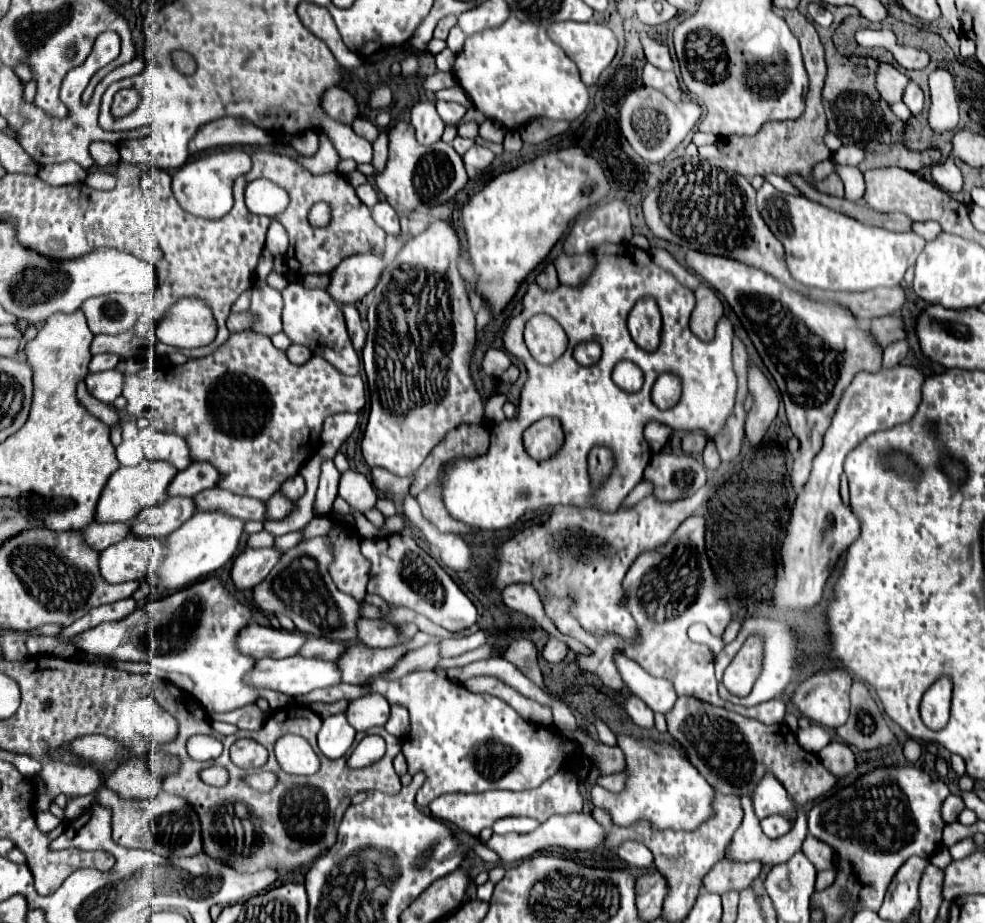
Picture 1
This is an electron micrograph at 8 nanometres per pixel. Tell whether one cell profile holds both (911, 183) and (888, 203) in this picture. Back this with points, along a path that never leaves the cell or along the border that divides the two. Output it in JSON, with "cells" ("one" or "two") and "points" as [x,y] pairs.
{"cells":"one","points":[[897,191]]}

